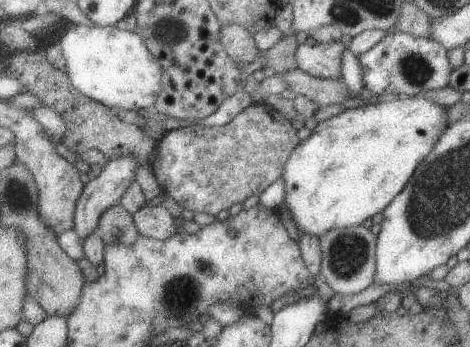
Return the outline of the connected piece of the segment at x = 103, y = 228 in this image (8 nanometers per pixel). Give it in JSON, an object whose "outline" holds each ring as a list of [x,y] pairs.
{"outline":[[[120,204],[100,214],[96,231],[106,246],[112,246],[112,244],[130,246],[139,235],[132,214]]]}

